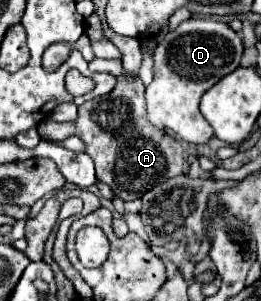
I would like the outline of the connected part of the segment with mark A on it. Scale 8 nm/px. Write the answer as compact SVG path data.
M120 75L108 95L100 95L78 107L76 123L56 123L44 119L38 133L42 139L78 135L86 143L86 153L96 165L96 177L124 201L140 199L144 191L184 173L184 149L178 139L156 129L146 117L144 85L140 79Z

